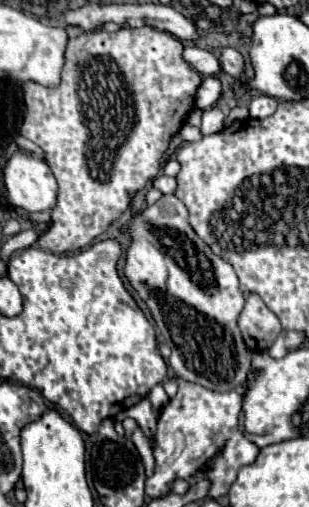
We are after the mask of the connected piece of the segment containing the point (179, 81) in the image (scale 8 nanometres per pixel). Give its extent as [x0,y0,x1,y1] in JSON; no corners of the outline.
[21,26,201,254]

